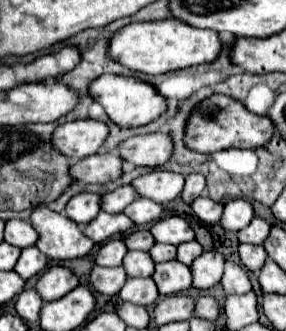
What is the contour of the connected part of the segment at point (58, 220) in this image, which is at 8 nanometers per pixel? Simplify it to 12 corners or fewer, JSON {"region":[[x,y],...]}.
{"region":[[45,205],[31,213],[47,259],[85,257],[93,241]]}

